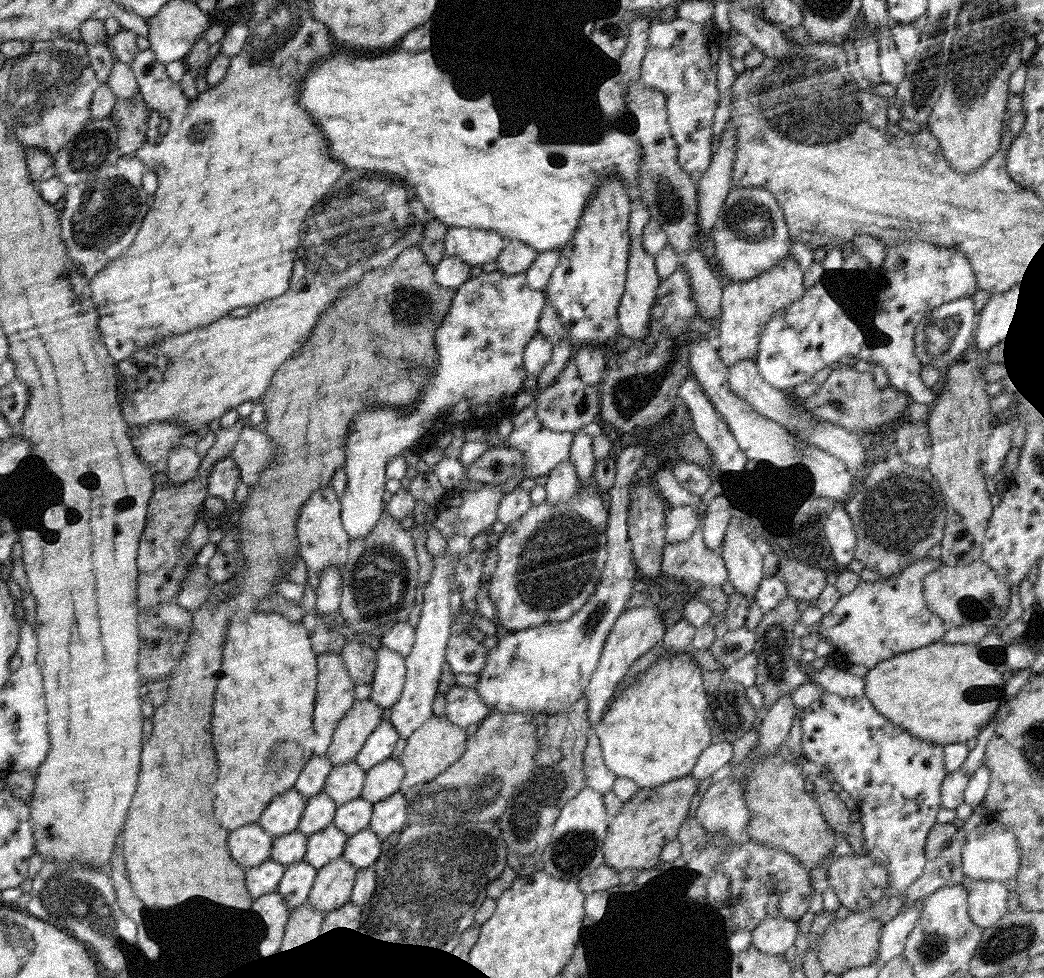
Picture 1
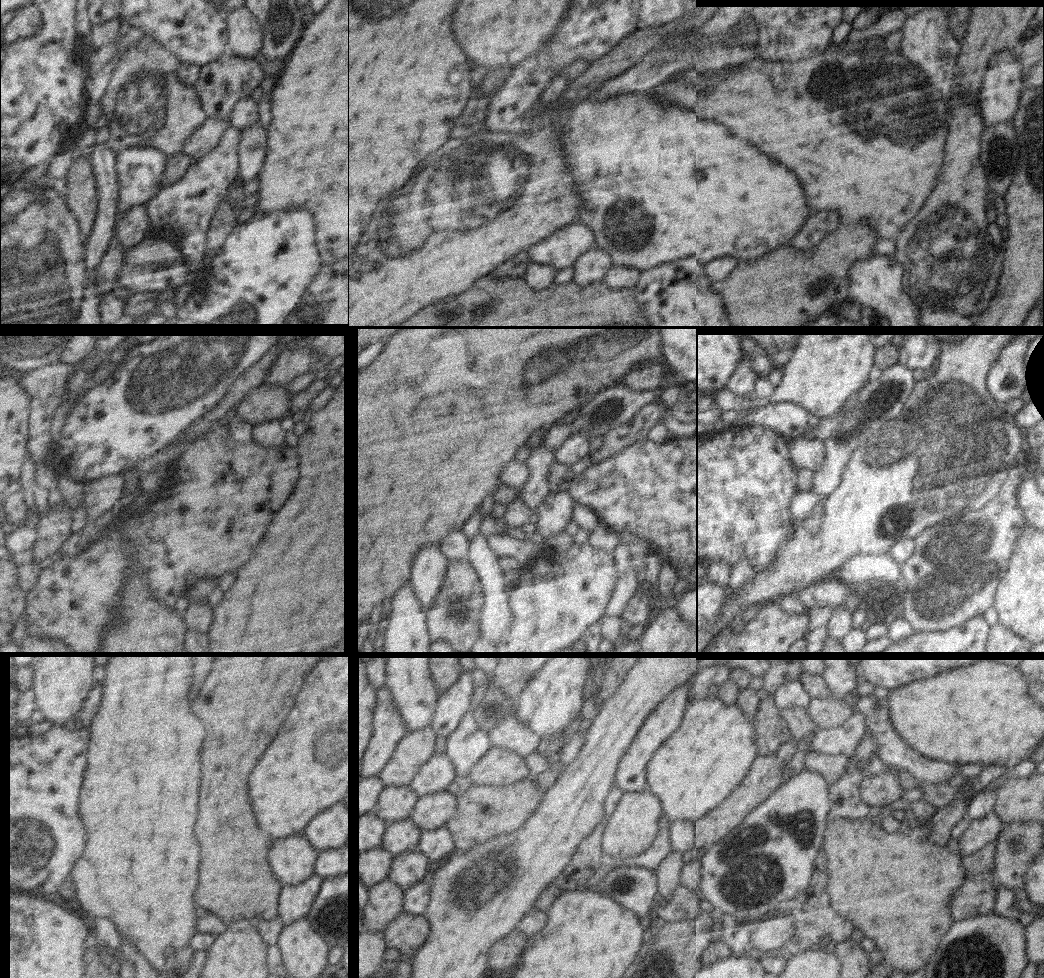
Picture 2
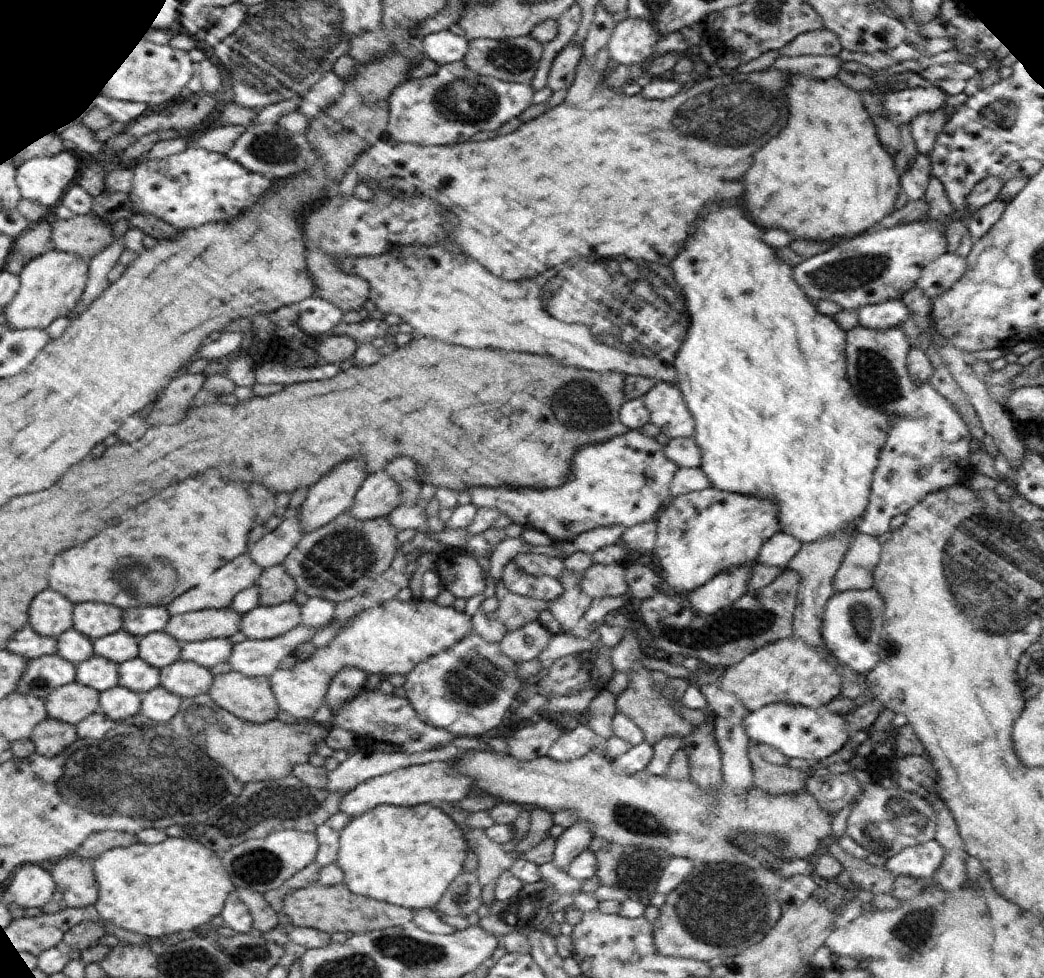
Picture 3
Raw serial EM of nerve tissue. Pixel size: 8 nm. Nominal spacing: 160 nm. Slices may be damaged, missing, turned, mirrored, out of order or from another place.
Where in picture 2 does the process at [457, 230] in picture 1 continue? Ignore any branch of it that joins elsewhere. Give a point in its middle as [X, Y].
[561, 250]

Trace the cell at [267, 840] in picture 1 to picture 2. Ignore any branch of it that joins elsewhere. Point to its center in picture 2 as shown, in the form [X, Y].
[294, 857]

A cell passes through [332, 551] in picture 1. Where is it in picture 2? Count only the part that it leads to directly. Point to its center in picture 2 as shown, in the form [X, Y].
[407, 643]

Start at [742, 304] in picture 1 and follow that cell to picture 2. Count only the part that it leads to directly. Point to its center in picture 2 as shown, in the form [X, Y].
[832, 361]

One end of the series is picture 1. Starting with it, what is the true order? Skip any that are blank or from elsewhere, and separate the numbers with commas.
1, 3, 2

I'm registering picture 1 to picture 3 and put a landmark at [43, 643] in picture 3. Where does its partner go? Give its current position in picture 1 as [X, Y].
[266, 881]

